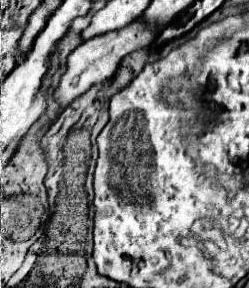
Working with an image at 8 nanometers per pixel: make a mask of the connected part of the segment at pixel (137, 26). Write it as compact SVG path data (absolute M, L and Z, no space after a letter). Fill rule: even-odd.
M137 17L131 25L119 29L119 31L109 31L109 33L103 33L103 35L97 35L97 37L91 37L91 39L83 41L67 59L67 71L61 77L61 83L55 91L55 99L63 107L67 107L67 105L73 103L75 97L85 93L93 83L103 83L103 81L111 79L115 75L121 59L135 49L149 47L155 41L155 37L159 35L159 31L161 31L159 27L145 23L143 17Z

